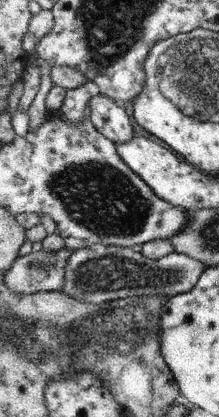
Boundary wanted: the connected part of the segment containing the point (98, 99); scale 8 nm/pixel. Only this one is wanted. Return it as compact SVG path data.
M98 94L88 103L90 120L96 130L114 144L126 144L134 138L134 129L124 107Z

